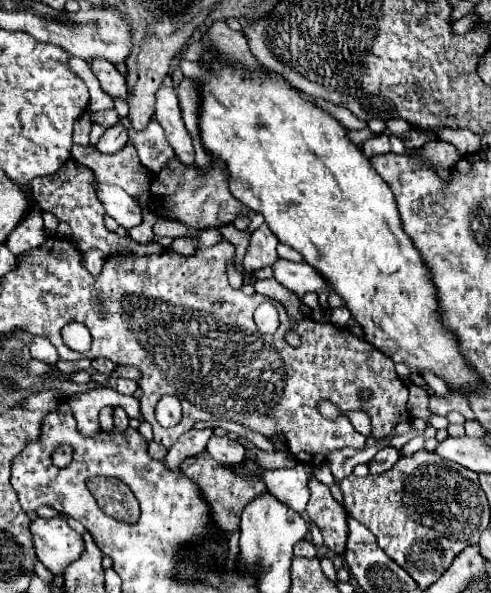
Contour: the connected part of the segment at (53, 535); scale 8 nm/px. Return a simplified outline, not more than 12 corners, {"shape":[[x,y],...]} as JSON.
{"shape":[[62,517],[30,525],[38,559],[62,573],[84,539]]}

